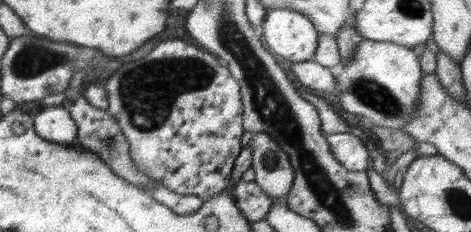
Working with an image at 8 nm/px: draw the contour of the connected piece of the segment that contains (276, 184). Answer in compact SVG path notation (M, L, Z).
M264 132L253 133L250 141L254 181L268 194L269 198L282 200L294 182L294 171L286 152L272 136Z

